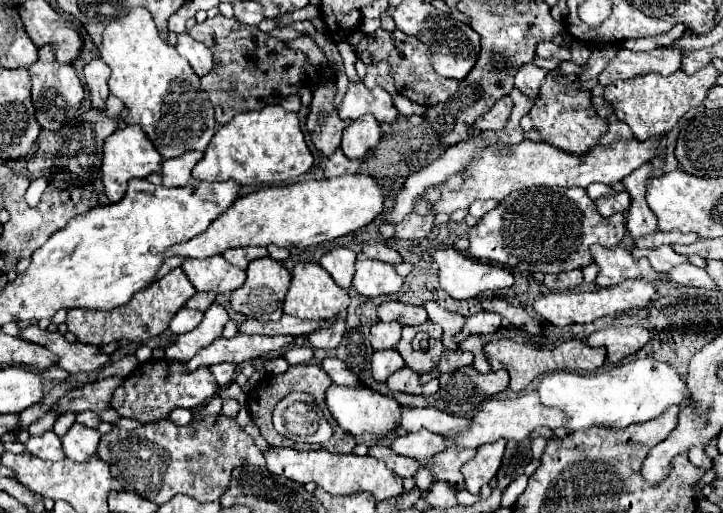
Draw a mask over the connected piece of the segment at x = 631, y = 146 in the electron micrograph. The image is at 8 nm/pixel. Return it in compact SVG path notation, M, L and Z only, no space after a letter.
M650 138L650 140L618 140L608 146L594 146L586 154L572 154L566 150L560 150L548 142L534 142L524 140L520 142L510 154L492 154L486 150L480 160L470 164L466 168L466 182L460 192L452 192L446 186L440 186L442 198L434 204L434 212L446 212L452 214L458 208L468 208L474 200L496 200L502 202L512 190L528 188L528 186L578 186L586 188L592 182L602 184L614 184L618 180L624 180L628 174L632 174L642 164L650 162L660 152L660 144L664 138Z

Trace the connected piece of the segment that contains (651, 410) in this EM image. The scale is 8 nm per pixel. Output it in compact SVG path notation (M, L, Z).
M648 356L616 366L610 372L596 372L590 376L564 370L552 372L540 380L536 392L544 406L560 408L566 414L566 432L570 434L592 426L626 428L636 422L652 420L660 416L668 406L678 406L688 396L688 390L684 388L686 386L682 378L672 366Z

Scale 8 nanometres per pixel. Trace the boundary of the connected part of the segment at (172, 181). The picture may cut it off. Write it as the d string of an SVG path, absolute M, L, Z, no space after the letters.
M190 150L184 152L178 158L170 158L162 162L162 184L164 186L188 186L194 184L196 180L192 178L192 168L194 164L202 158L202 152L198 150Z

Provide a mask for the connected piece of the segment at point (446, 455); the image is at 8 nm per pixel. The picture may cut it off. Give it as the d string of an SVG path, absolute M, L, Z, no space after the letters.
M446 448L442 454L432 458L432 474L438 482L450 482L454 490L464 490L464 480L460 474L460 466L464 460L474 458L476 450L468 448Z

